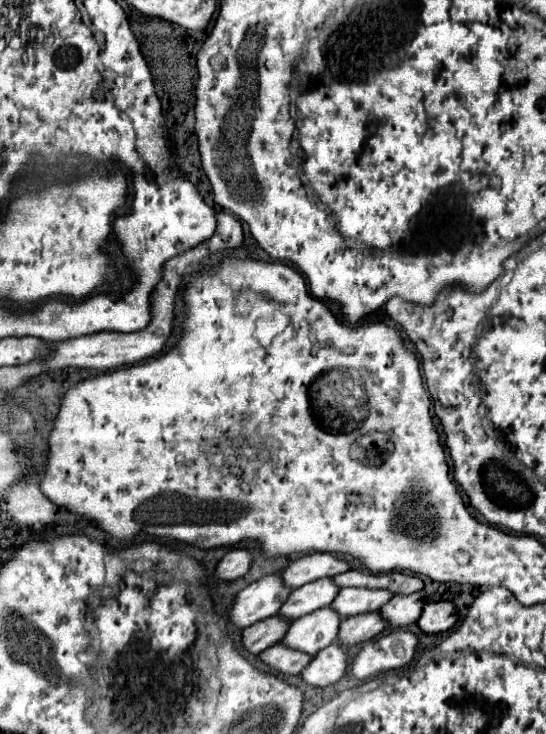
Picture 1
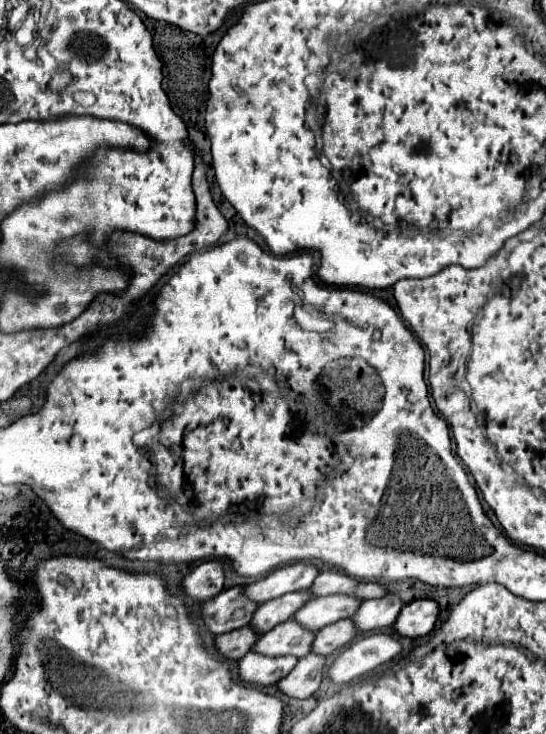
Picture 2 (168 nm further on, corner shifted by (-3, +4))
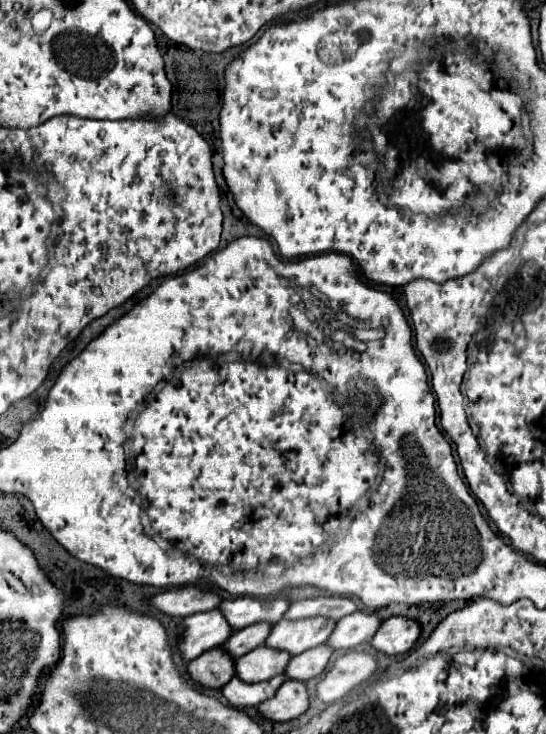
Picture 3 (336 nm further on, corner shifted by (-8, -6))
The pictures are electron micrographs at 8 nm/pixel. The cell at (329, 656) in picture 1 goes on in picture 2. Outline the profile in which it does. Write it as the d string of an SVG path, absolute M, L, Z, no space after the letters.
M311 652L309 656L301 658L293 672L285 676L279 682L281 692L293 698L309 698L313 696L323 680L323 668L325 668L325 656L319 656Z

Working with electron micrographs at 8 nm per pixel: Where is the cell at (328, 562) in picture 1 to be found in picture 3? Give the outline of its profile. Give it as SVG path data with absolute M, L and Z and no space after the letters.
M284 596L278 598L234 598L224 600L218 608L224 614L226 622L232 626L232 630L242 630L250 624L278 622L284 612L288 610L290 602Z

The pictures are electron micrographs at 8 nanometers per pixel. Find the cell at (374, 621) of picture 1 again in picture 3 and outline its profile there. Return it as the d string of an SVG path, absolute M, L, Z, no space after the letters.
M320 644L312 650L306 650L304 654L298 654L294 656L288 666L286 666L286 678L288 680L310 680L310 678L316 678L318 674L324 672L326 664L328 664L328 658L330 658L330 648L326 644Z

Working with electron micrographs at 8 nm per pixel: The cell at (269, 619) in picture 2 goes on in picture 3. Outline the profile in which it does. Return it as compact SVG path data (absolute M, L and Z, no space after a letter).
M256 624L256 626L246 626L244 630L234 632L228 638L228 644L222 644L224 652L230 654L232 658L240 658L242 654L248 654L256 646L264 644L264 638L270 634L272 624Z

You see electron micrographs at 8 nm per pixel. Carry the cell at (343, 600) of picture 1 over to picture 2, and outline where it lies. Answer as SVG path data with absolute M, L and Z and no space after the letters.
M323 596L309 600L301 610L295 612L293 618L309 630L321 630L323 626L341 618L351 618L361 602L363 600L357 596Z

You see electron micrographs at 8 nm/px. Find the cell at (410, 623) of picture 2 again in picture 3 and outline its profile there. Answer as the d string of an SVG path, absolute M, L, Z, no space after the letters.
M394 616L394 618L382 620L380 630L376 630L376 634L370 640L370 646L376 652L396 656L396 654L408 652L412 644L418 640L418 636L420 636L418 622L404 616Z

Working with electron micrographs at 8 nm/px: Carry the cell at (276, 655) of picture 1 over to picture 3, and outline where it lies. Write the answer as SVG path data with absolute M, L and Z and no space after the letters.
M278 674L266 682L256 682L256 684L246 684L238 678L232 678L228 684L222 686L222 696L232 708L244 710L244 708L258 706L264 700L272 698L284 680L286 680L284 674Z

